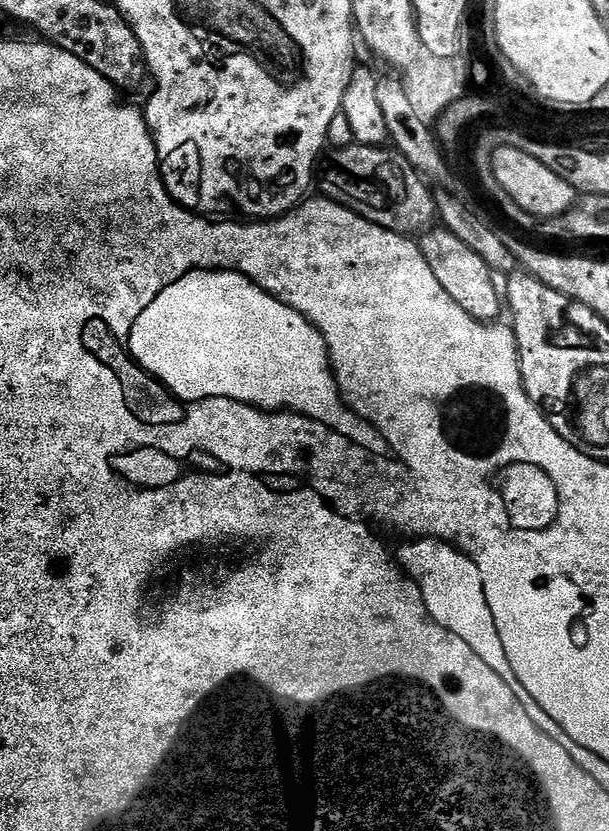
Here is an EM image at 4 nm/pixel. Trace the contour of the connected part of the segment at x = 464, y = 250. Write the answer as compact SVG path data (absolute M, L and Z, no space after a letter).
M443 226L433 227L423 233L418 243L422 258L426 258L427 275L434 281L436 288L446 290L446 294L450 294L450 298L454 298L454 302L458 302L458 306L462 306L462 310L470 314L470 318L485 322L501 319L502 288L501 285L500 288L496 285L497 273L493 272L490 266L486 266L486 261L475 250L470 250L466 242L459 240Z

